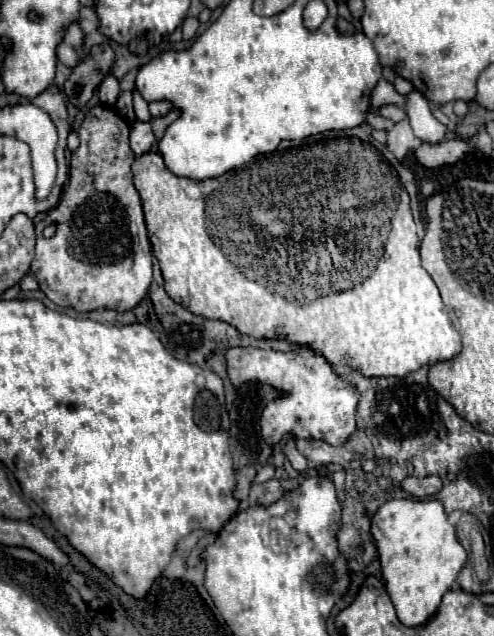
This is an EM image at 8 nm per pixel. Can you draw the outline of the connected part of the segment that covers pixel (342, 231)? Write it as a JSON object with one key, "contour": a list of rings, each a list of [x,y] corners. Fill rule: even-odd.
{"contour":[[[339,138],[325,144],[291,148],[285,152],[277,150],[275,154],[261,156],[259,160],[253,160],[237,168],[237,172],[231,170],[223,176],[207,178],[207,180],[175,176],[165,166],[161,154],[145,152],[143,156],[135,158],[133,176],[135,176],[135,188],[143,202],[145,224],[149,230],[153,254],[159,260],[159,266],[163,272],[165,292],[169,294],[171,300],[175,300],[189,312],[205,318],[223,320],[235,326],[241,334],[249,334],[253,338],[285,338],[293,344],[307,344],[315,348],[319,354],[323,354],[333,366],[347,364],[367,376],[405,376],[425,364],[451,360],[461,352],[459,325],[453,319],[455,314],[450,314],[451,310],[449,306],[443,304],[435,282],[421,266],[419,251],[421,240],[417,235],[414,218],[411,216],[409,194],[403,188],[403,184],[399,184],[399,176],[393,170],[393,166],[383,158],[383,154],[379,154],[375,146],[361,142],[359,138]],[[231,202],[235,202],[235,218],[231,218],[231,210],[227,210]]]}

